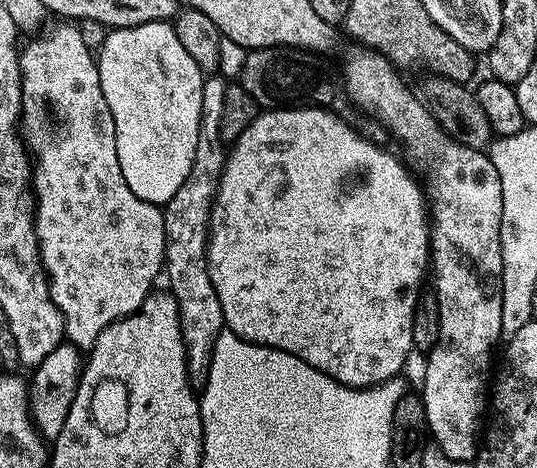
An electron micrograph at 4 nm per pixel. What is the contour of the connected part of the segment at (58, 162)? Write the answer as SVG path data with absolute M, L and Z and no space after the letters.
M56 24L53 30L40 34L27 47L20 51L20 120L22 142L31 158L30 186L36 190L36 206L34 205L34 221L36 223L36 240L40 247L40 265L48 275L48 294L58 312L64 318L64 337L81 352L91 350L96 338L110 324L119 318L133 314L141 306L149 294L153 293L156 277L161 277L164 268L164 211L159 206L143 202L126 184L122 176L122 168L118 168L118 152L116 151L116 133L114 120L110 116L110 108L106 108L106 96L102 96L102 80L100 68L93 51L82 44L77 27L72 24Z

